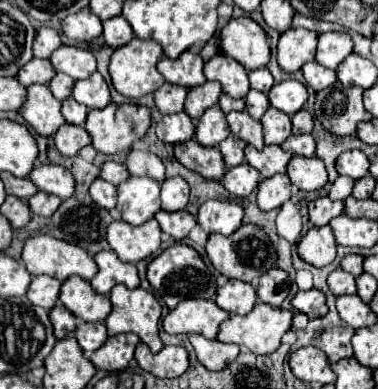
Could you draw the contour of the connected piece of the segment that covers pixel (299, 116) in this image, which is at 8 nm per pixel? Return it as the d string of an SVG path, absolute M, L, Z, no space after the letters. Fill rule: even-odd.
M301 109L299 113L295 113L291 121L293 121L293 135L311 133L311 129L313 129L313 117L305 109Z

